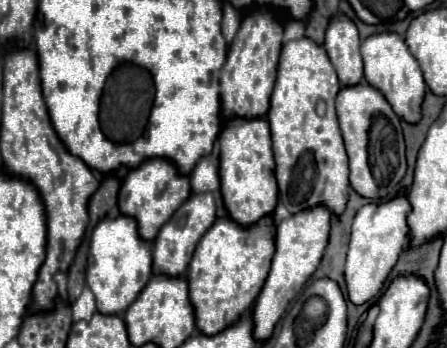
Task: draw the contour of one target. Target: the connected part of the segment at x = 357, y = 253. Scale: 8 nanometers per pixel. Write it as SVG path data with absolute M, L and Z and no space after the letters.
M406 189L398 191L398 195L386 203L368 203L358 209L352 223L350 249L344 273L348 285L348 297L352 303L362 305L380 293L388 273L396 265L402 247L408 241L410 235L410 227L406 223L408 213L410 213L410 201Z

